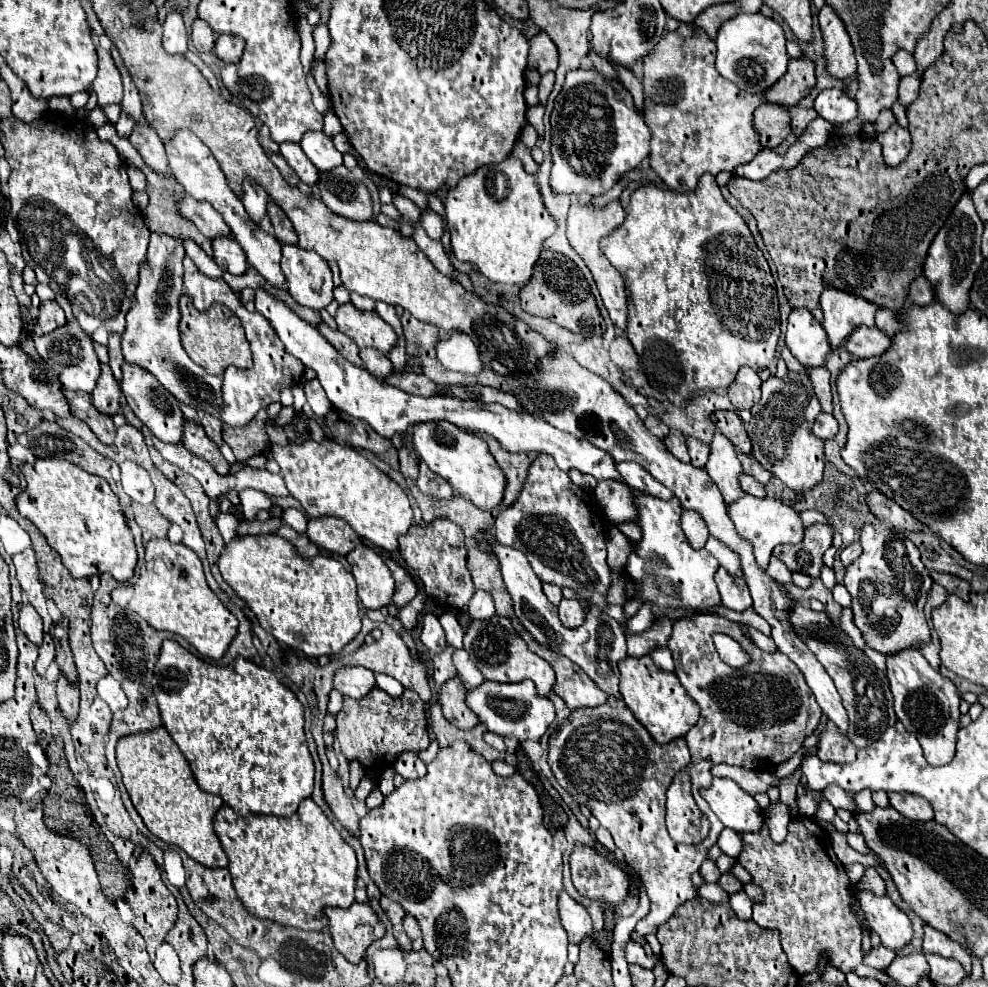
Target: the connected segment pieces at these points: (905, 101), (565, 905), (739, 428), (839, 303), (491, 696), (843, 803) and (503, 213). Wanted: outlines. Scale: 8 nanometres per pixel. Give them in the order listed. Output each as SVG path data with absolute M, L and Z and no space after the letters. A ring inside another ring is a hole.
M915 72L909 76L902 77L898 89L898 101L906 108L919 94L921 76Z
M562 890L562 894L560 894L558 908L560 908L562 928L566 930L568 940L570 940L572 944L580 944L586 934L592 934L592 922L590 922L588 912L586 912L578 902L574 902L574 900L568 896L568 892L564 892L564 890Z
M716 412L714 416L712 416L712 422L716 424L716 430L718 432L722 432L740 452L746 452L746 454L750 454L750 450L752 450L752 446L750 446L750 438L748 438L748 434L746 434L746 430L744 430L744 422L740 420L740 416L738 416L738 412Z
M826 288L822 292L820 306L824 312L822 326L828 334L832 350L840 348L846 342L846 338L856 330L856 326L874 324L876 306L854 294L836 288Z
M486 680L478 688L468 688L466 704L478 714L480 722L488 726L490 732L496 732L500 736L516 736L522 740L540 740L542 734L548 730L548 726L554 722L556 712L554 704L546 696L538 696L534 690L534 682L520 682L520 684L500 684ZM500 696L510 696L510 700L498 700Z
M828 786L828 788L824 790L824 796L826 796L826 800L828 800L834 808L846 808L846 810L856 810L856 808L858 808L854 796L848 794L848 792L844 792L844 790L838 788L838 786Z
M510 156L500 164L482 166L478 172L464 176L460 184L448 192L444 202L444 212L448 212L448 226L456 258L474 264L490 282L500 282L500 284L524 286L530 280L532 268L540 256L544 240L556 232L556 220L542 202L536 176L528 174L522 168L522 162L514 156Z

